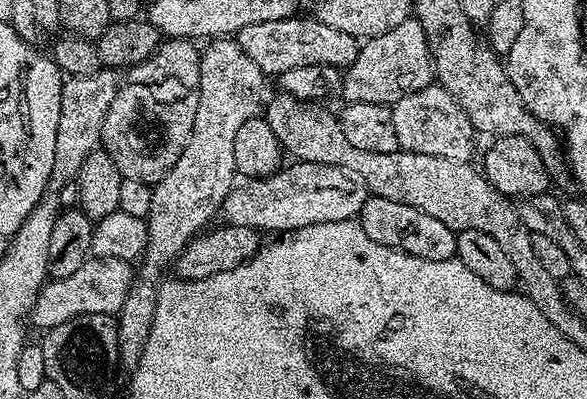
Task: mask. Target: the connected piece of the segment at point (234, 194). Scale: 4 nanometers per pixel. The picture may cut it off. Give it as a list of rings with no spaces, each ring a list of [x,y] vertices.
[[[319,162],[290,163],[264,178],[249,178],[238,183],[221,203],[226,221],[235,226],[255,228],[262,233],[293,234],[299,228],[323,222],[343,222],[360,217],[361,207],[367,199],[367,189],[355,176],[342,168]]]

